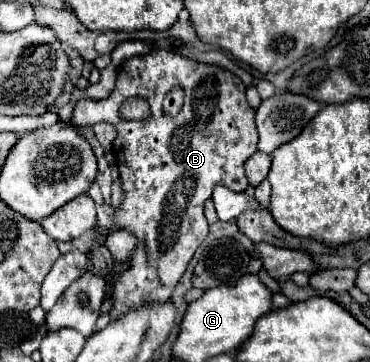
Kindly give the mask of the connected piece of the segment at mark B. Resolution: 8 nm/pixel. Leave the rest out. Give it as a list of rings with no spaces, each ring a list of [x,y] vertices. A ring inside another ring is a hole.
[[[174,40],[158,42],[158,48],[146,56],[134,56],[118,66],[118,80],[114,92],[106,100],[78,100],[74,106],[72,124],[74,126],[94,126],[96,122],[110,122],[116,126],[118,136],[114,140],[116,164],[120,170],[120,184],[124,192],[122,204],[114,210],[114,222],[120,230],[130,232],[136,236],[138,246],[144,244],[146,254],[146,268],[138,270],[138,260],[130,260],[130,268],[118,276],[110,300],[110,320],[118,320],[132,308],[140,308],[150,302],[166,302],[172,296],[174,286],[182,278],[190,258],[194,256],[196,248],[208,236],[208,222],[204,216],[204,204],[212,198],[212,190],[216,184],[222,184],[234,192],[244,192],[248,186],[248,178],[244,174],[244,162],[256,152],[258,144],[258,130],[254,124],[256,112],[250,108],[246,100],[246,86],[242,80],[224,70],[220,66],[200,64],[196,60],[184,58],[170,50]],[[172,88],[184,90],[184,106],[178,116],[166,118],[162,114],[162,100]],[[140,96],[150,104],[152,116],[150,120],[120,120],[118,108],[120,104],[130,98]]]

